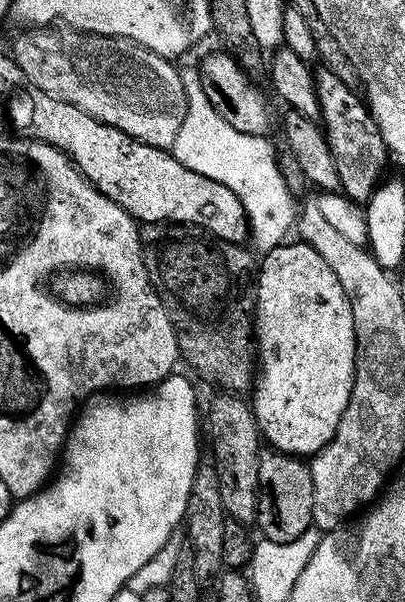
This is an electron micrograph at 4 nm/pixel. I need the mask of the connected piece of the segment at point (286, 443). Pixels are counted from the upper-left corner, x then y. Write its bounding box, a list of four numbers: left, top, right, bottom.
[249,242,356,458]

